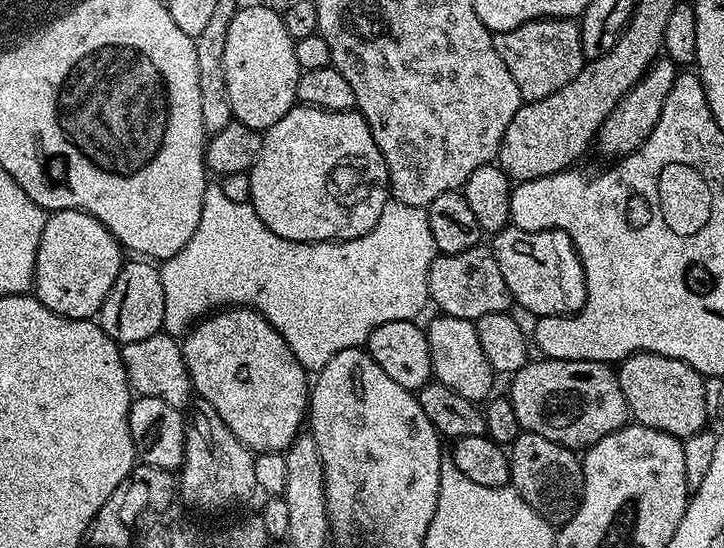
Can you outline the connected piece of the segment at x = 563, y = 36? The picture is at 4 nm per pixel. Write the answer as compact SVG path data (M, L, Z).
M572 18L531 20L509 32L495 33L492 41L498 50L498 58L506 62L506 70L510 70L514 82L518 82L520 99L524 102L541 100L554 94L554 90L562 90L562 86L573 80L586 63L580 25Z

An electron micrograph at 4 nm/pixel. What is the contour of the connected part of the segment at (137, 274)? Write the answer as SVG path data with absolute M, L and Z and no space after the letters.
M128 258L110 286L110 294L102 302L98 313L98 323L111 340L123 346L130 342L142 342L164 327L166 294L162 294L160 269L155 263L144 258Z

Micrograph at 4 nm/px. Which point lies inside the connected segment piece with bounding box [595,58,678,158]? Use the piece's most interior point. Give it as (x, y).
(625, 129)

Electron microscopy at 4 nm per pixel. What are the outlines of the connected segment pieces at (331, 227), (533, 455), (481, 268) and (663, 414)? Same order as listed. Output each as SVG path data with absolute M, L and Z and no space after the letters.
M293 105L274 126L265 129L258 158L249 169L249 203L263 224L288 241L353 240L374 228L390 199L385 159L374 142L369 124L355 109L324 111Z
M521 431L510 446L508 461L511 487L542 519L559 526L572 517L580 503L580 487L584 484L582 460L573 449L550 442L550 438L542 438L542 434Z
M477 246L470 250L462 250L458 254L438 254L432 260L432 265L428 271L428 294L433 305L437 304L439 311L445 316L453 316L454 318L462 318L463 320L476 321L482 318L482 314L498 314L499 312L507 312L512 308L514 301L510 290L506 286L506 278L502 278L502 270L498 270L498 262L492 257L492 249L488 246Z
M635 352L619 361L615 369L631 419L647 428L657 428L677 438L705 431L708 400L704 397L705 377L686 362L659 356L653 352Z

